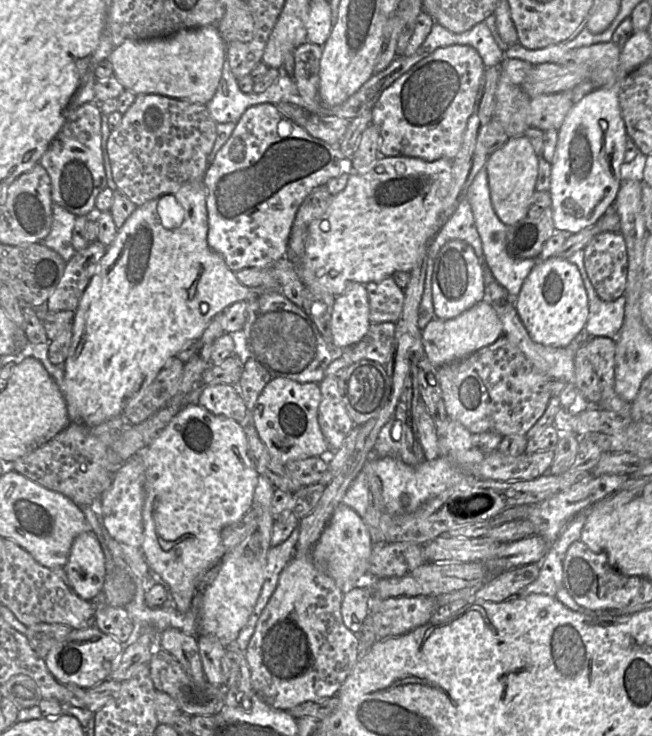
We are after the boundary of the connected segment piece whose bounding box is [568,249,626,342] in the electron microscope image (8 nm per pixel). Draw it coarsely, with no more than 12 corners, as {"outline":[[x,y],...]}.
{"outline":[[584,250],[568,261],[581,274],[589,303],[584,332],[617,342],[626,298],[604,301],[584,266]]}

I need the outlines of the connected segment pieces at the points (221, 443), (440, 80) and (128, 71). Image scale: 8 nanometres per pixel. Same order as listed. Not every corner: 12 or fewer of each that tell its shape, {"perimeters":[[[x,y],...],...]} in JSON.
{"perimeters":[[[198,403],[146,450],[143,543],[179,611],[259,474]],[[436,49],[371,109],[380,156],[454,160],[486,67]],[[216,25],[130,39],[108,57],[136,95],[206,105],[227,44]]]}

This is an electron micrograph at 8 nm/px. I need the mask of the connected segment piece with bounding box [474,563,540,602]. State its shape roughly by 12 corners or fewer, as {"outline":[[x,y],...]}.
{"outline":[[540,563],[515,567],[475,590],[475,600],[519,596],[539,575]]}

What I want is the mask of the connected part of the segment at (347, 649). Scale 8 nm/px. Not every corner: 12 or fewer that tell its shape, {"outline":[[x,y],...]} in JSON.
{"outline":[[293,557],[245,651],[289,711],[337,695],[361,656],[344,593]]}

